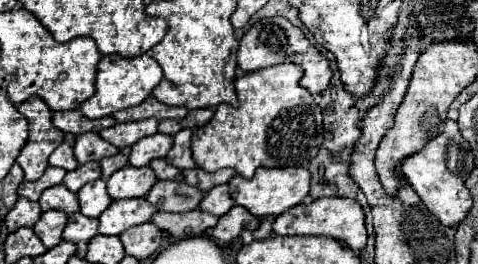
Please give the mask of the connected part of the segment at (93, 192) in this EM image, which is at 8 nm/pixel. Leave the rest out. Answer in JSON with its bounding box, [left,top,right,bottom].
[77,179,113,217]

